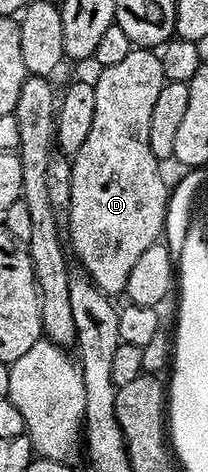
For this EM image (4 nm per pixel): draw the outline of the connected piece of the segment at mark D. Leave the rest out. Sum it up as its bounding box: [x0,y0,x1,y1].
[67,47,171,295]

